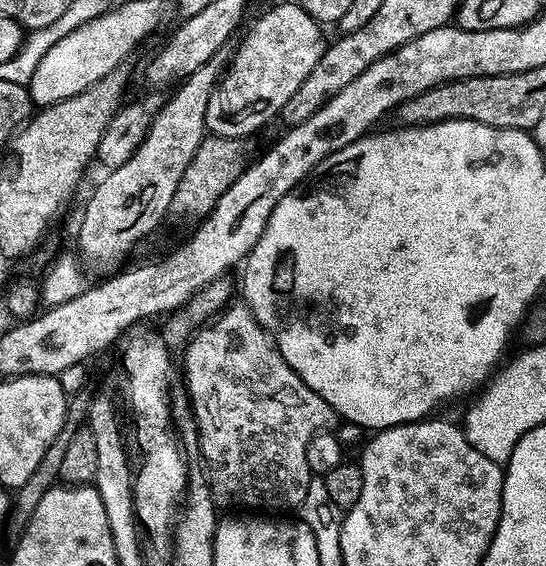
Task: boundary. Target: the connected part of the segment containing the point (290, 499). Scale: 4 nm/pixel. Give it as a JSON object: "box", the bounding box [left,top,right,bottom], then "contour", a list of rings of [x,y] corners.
{"box":[182,301,338,513],"contour":[[[243,301],[236,302],[225,306],[215,318],[197,327],[182,351],[184,379],[192,398],[190,411],[198,432],[200,455],[208,466],[206,486],[220,509],[236,507],[232,509],[288,513],[291,507],[301,506],[314,478],[306,465],[306,445],[310,445],[310,437],[335,428],[338,416],[329,403],[322,401],[322,397],[318,397],[318,393],[314,393],[314,389],[310,389],[310,385],[306,385],[306,381],[286,365],[282,353],[276,348],[276,340],[257,321],[251,307]]]}

